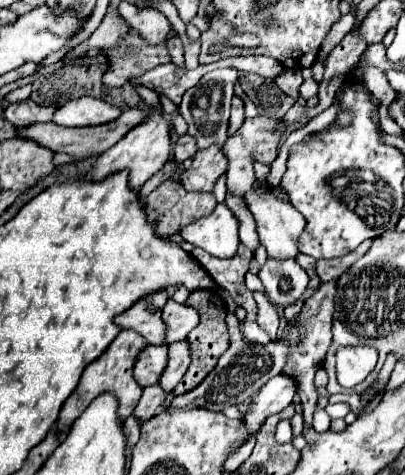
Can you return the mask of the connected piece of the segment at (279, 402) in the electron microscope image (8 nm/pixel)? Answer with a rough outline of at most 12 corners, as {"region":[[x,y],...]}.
{"region":[[277,374],[259,390],[243,418],[249,436],[267,416],[289,406],[295,382]]}

